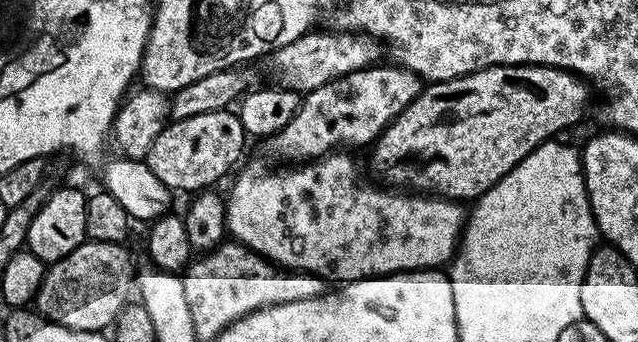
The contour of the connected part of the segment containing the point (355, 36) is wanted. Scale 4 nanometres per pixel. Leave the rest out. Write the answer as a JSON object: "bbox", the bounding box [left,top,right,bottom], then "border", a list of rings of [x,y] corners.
{"bbox":[272,31,384,95],"border":[[[353,31],[318,32],[308,32],[300,39],[274,50],[272,54],[274,73],[282,80],[279,82],[285,88],[305,95],[311,89],[324,87],[324,83],[328,83],[332,79],[340,79],[357,69],[371,68],[381,58],[378,56],[384,53],[383,46],[378,39],[369,37],[366,33]]]}

